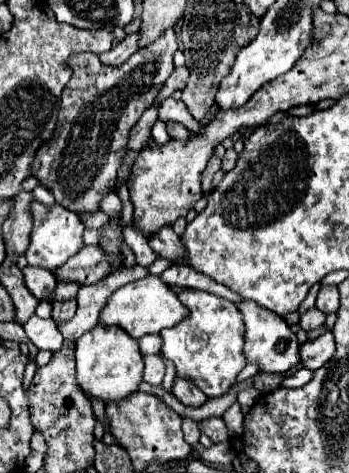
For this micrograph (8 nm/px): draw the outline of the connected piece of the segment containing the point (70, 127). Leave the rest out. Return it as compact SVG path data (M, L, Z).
M168 28L156 42L140 48L118 68L104 66L98 56L90 52L72 54L66 60L72 68L72 78L62 92L56 134L36 152L32 162L34 176L56 196L60 206L76 214L100 210L98 202L114 190L128 134L172 74L172 56L176 50L174 28Z

